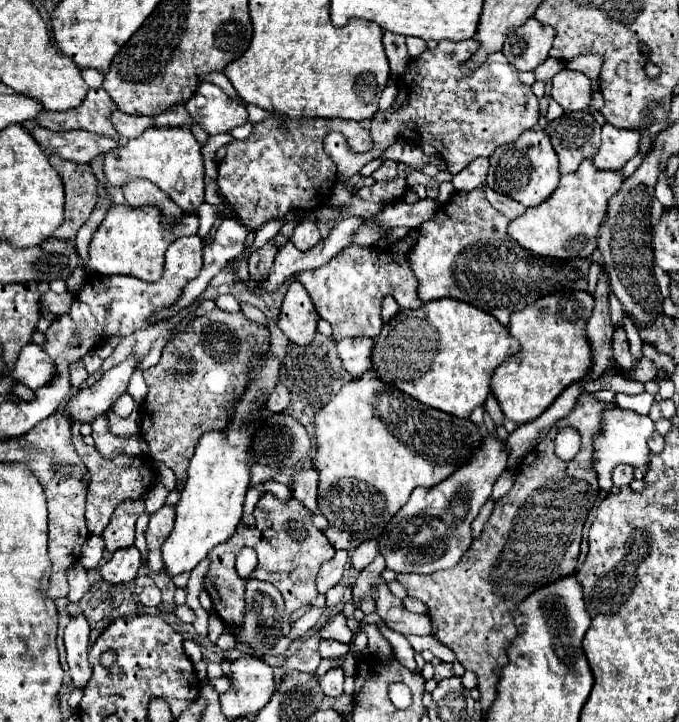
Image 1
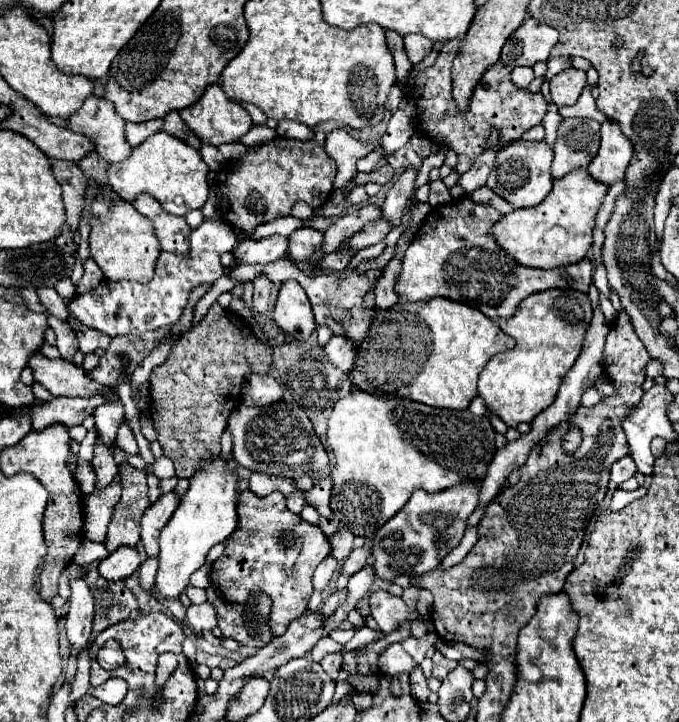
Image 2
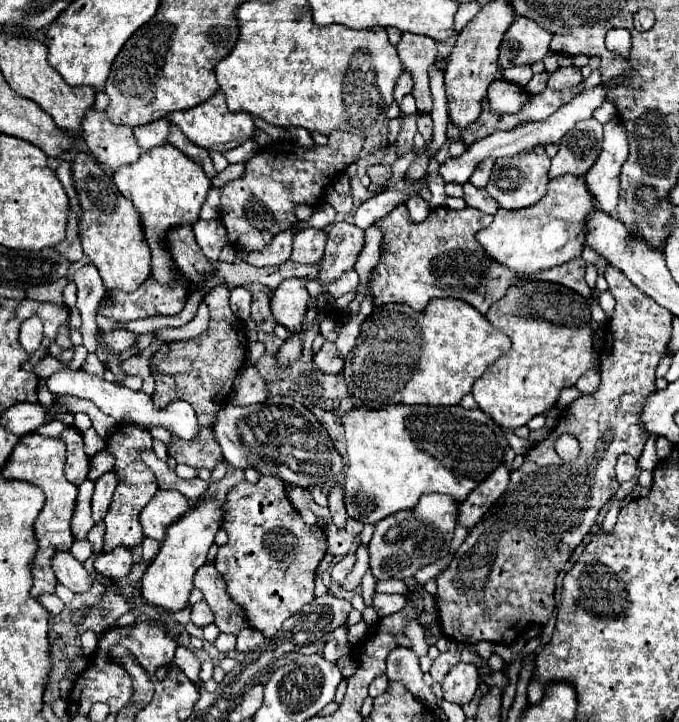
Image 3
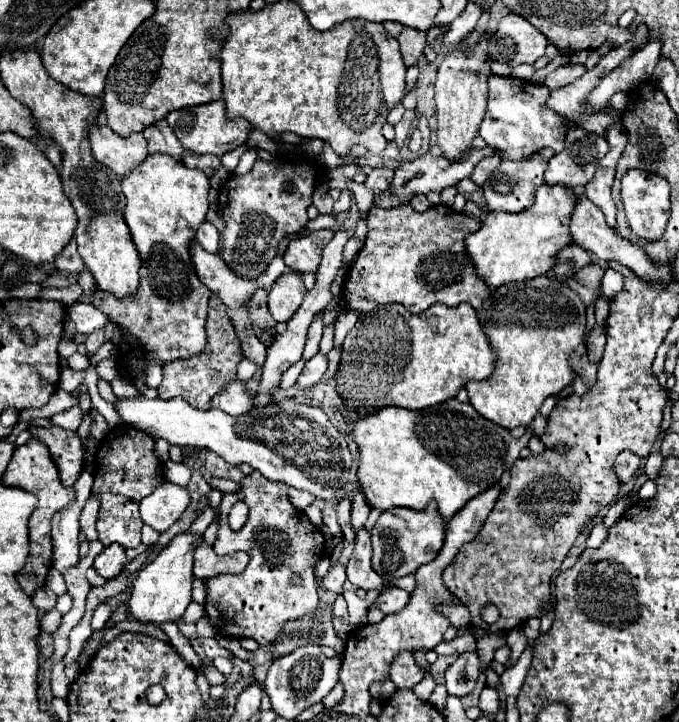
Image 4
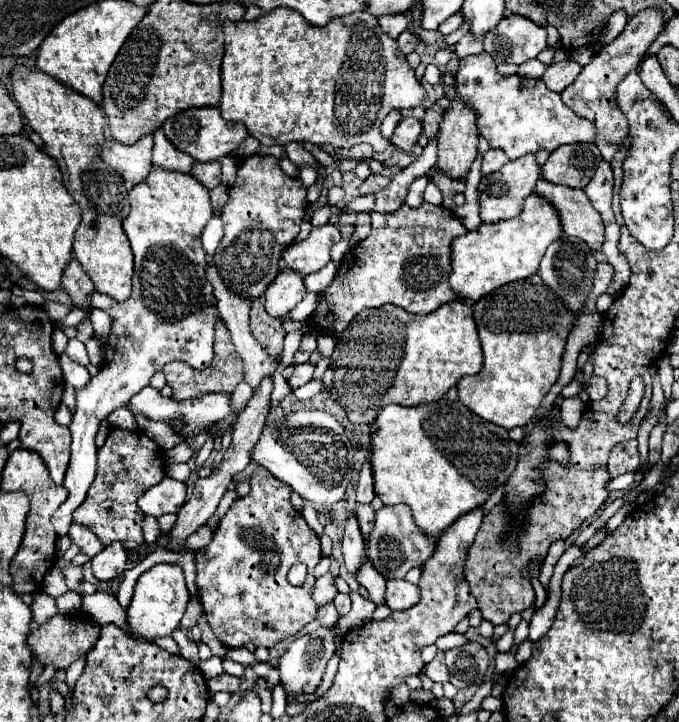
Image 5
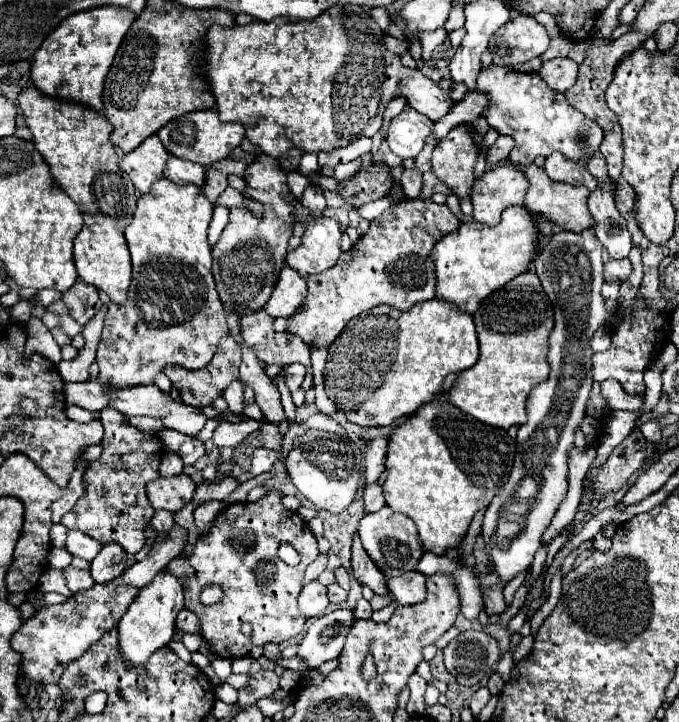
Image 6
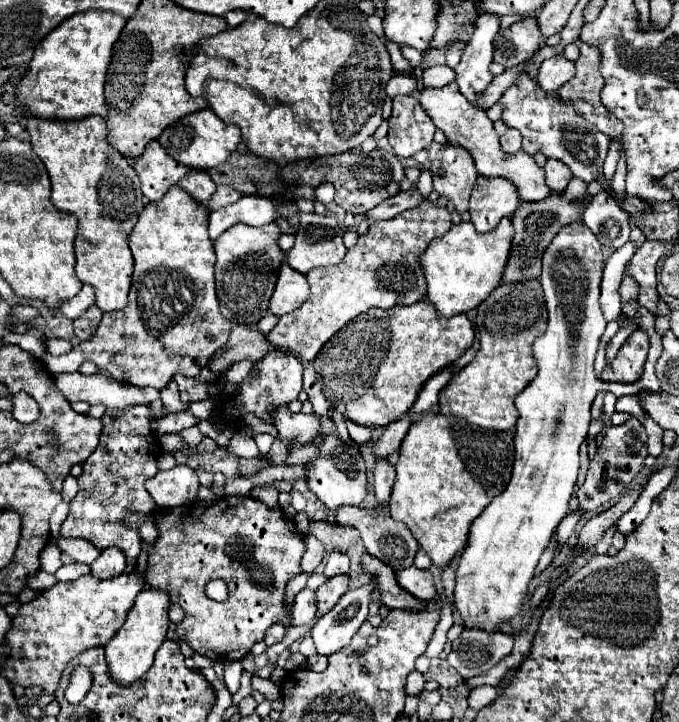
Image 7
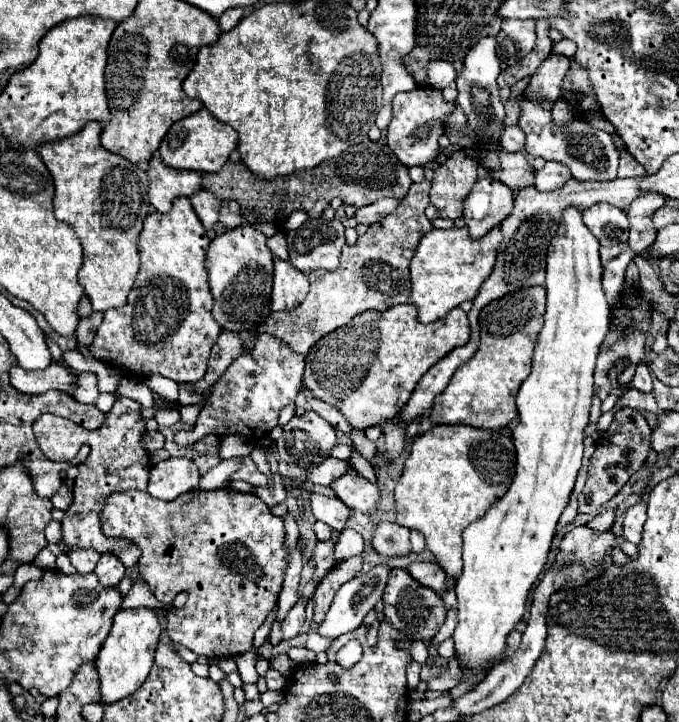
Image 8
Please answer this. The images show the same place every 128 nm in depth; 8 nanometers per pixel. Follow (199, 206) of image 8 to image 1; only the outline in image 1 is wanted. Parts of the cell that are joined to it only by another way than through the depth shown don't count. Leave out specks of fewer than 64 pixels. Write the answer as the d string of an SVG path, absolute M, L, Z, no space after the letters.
M112 110L112 126L122 136L122 140L124 138L132 140L132 138L138 138L146 128L154 126L154 118L152 116L132 116L120 110Z

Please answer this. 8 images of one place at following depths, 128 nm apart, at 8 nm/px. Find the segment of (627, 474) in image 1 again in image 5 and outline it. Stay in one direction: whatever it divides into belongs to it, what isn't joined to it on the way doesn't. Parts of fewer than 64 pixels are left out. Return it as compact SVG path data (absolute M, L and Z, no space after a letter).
M628 440L620 442L608 458L608 472L612 478L626 474L626 472L638 472L640 468L640 456L638 456L638 442Z

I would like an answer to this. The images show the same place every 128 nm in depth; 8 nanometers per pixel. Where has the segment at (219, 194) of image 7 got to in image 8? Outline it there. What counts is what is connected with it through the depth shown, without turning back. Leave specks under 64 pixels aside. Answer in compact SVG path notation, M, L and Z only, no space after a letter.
M222 202L218 220L220 220L226 228L236 228L236 226L240 226L240 224L246 224L244 220L240 220L238 210L240 210L240 206L236 206L236 202Z

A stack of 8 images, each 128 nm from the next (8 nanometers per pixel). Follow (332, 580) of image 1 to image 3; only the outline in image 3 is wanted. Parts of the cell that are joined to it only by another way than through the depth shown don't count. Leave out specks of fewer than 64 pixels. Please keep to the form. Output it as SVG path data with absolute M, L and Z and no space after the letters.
M346 520L346 526L344 528L338 528L336 524L328 524L326 528L326 536L328 536L328 546L330 546L330 552L334 556L346 556L356 540L356 536L362 532L362 524L356 522L356 520Z

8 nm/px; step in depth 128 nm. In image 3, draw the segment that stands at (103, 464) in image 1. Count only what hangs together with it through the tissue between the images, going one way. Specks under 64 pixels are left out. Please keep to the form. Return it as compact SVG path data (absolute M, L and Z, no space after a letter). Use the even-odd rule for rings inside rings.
M88 428L88 430L84 430L82 432L82 436L84 436L84 452L88 454L88 456L94 456L94 454L98 454L100 450L104 450L104 442L98 438L98 434L96 434L96 430L94 428ZM98 522L90 532L88 532L88 540L94 546L94 552L100 554L102 552L102 542L104 542L104 522Z

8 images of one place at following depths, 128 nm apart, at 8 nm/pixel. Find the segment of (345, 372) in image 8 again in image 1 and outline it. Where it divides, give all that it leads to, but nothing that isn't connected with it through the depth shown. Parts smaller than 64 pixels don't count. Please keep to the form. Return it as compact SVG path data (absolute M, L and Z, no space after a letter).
M442 298L424 302L424 306L418 310L400 310L388 324L384 324L380 336L376 338L372 360L378 376L384 382L394 384L398 390L410 394L426 406L438 408L458 418L468 418L474 408L484 406L486 396L490 392L494 368L508 356L514 356L518 352L518 340L510 336L508 328L502 326L496 318L460 300Z

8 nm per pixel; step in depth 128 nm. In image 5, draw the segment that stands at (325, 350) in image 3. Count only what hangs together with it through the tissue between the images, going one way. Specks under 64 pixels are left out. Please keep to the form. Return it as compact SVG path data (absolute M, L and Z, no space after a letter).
M310 362L298 364L298 366L294 368L294 374L292 374L292 378L288 380L288 384L290 384L292 390L296 390L296 388L304 386L306 382L310 382L312 376L314 376L314 364L310 364Z

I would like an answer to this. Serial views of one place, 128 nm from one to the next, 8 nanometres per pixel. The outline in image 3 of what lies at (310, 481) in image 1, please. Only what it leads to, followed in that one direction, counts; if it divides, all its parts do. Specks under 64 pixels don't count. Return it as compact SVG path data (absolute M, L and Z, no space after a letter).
M336 486L328 492L328 510L332 516L332 522L344 528L346 522L346 508L344 508L344 490L342 486Z

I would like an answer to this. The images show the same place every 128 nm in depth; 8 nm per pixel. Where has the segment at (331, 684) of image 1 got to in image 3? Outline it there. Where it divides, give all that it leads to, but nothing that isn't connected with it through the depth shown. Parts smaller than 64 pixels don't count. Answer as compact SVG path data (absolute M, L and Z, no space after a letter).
M340 626L338 630L334 630L332 636L328 638L328 644L322 648L322 656L324 656L328 662L338 662L342 656L350 654L346 628L348 628L348 626Z

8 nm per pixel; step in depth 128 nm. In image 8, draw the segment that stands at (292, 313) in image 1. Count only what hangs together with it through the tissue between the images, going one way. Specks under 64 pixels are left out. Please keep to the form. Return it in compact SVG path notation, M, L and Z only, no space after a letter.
M274 260L274 290L270 308L274 312L296 308L308 294L308 276L296 270L290 262Z

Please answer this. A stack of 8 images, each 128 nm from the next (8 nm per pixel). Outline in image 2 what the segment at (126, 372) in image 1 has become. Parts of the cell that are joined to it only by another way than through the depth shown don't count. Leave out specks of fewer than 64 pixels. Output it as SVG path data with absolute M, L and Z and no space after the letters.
M94 394L90 398L56 398L44 406L32 406L14 410L14 414L30 414L32 428L42 430L54 422L66 426L80 426L86 416L92 416L98 406L106 404L104 394Z

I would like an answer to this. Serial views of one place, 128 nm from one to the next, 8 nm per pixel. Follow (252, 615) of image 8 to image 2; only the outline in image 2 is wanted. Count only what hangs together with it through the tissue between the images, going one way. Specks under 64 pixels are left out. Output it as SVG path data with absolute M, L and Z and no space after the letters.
M250 490L238 496L238 528L224 542L224 554L212 564L210 582L228 602L242 604L246 598L262 590L272 598L270 628L276 636L284 634L288 624L308 606L312 594L312 574L316 566L330 554L330 542L324 532L292 514L286 508L282 492L258 498Z

